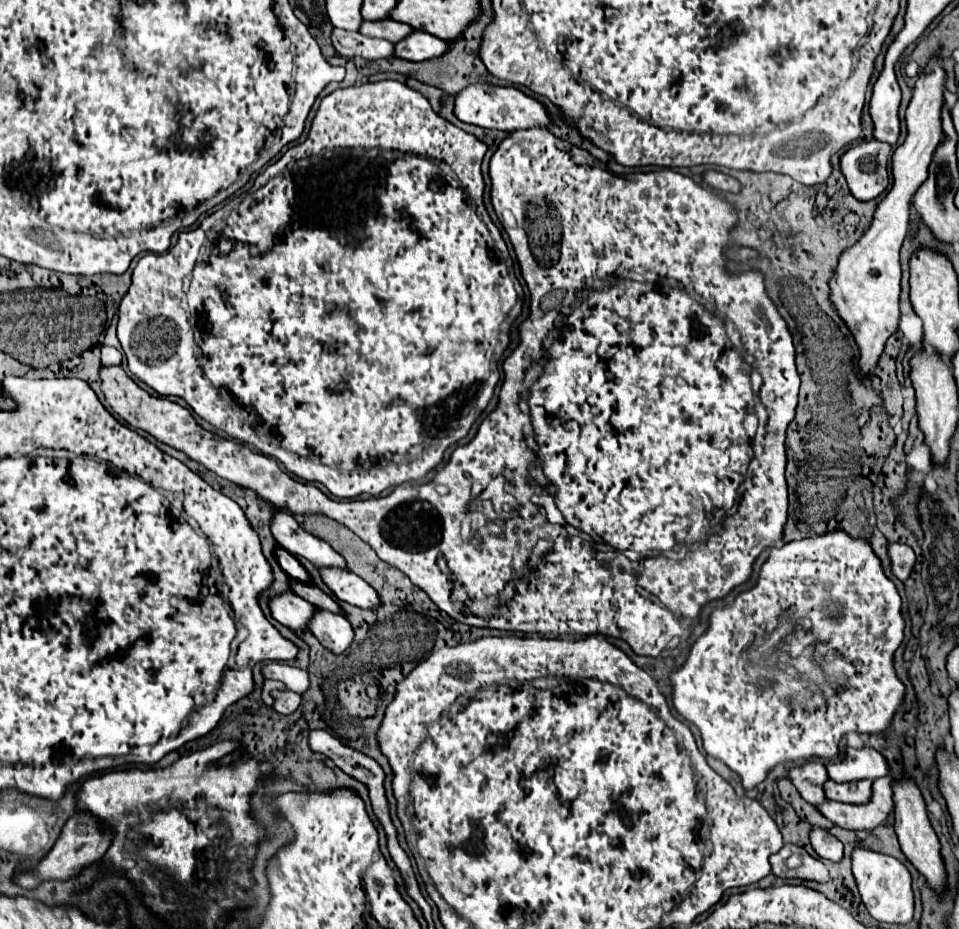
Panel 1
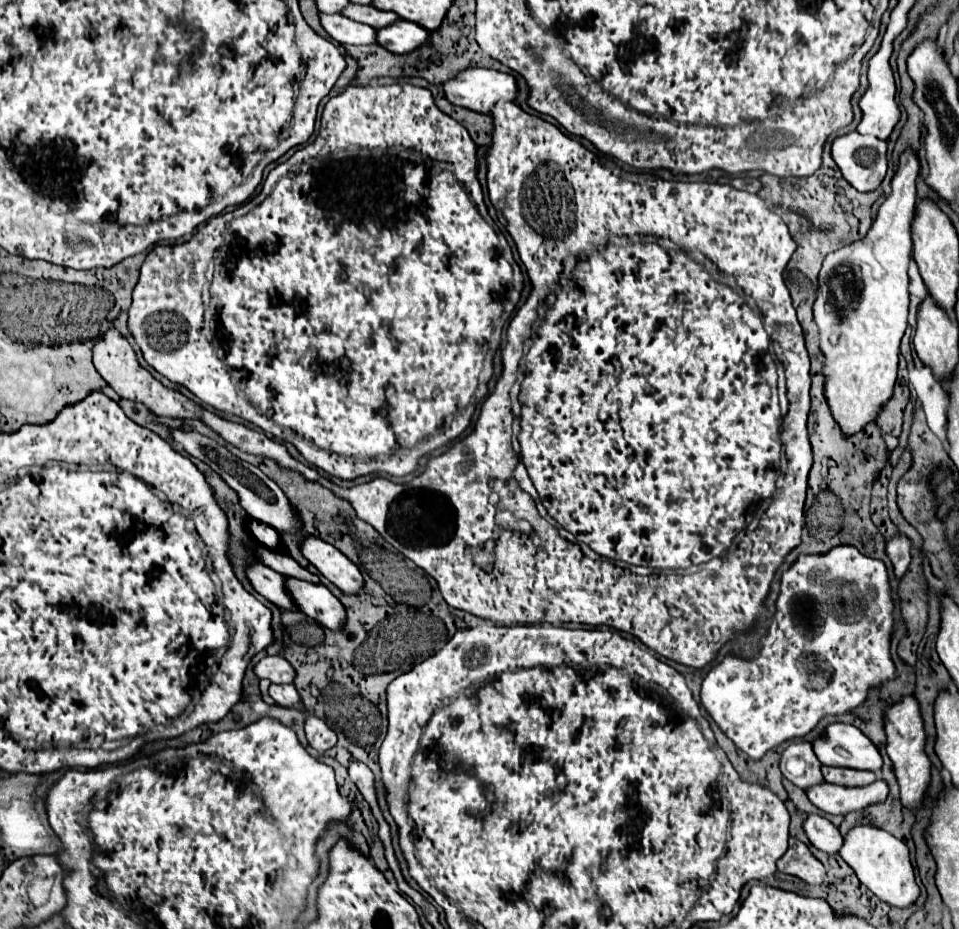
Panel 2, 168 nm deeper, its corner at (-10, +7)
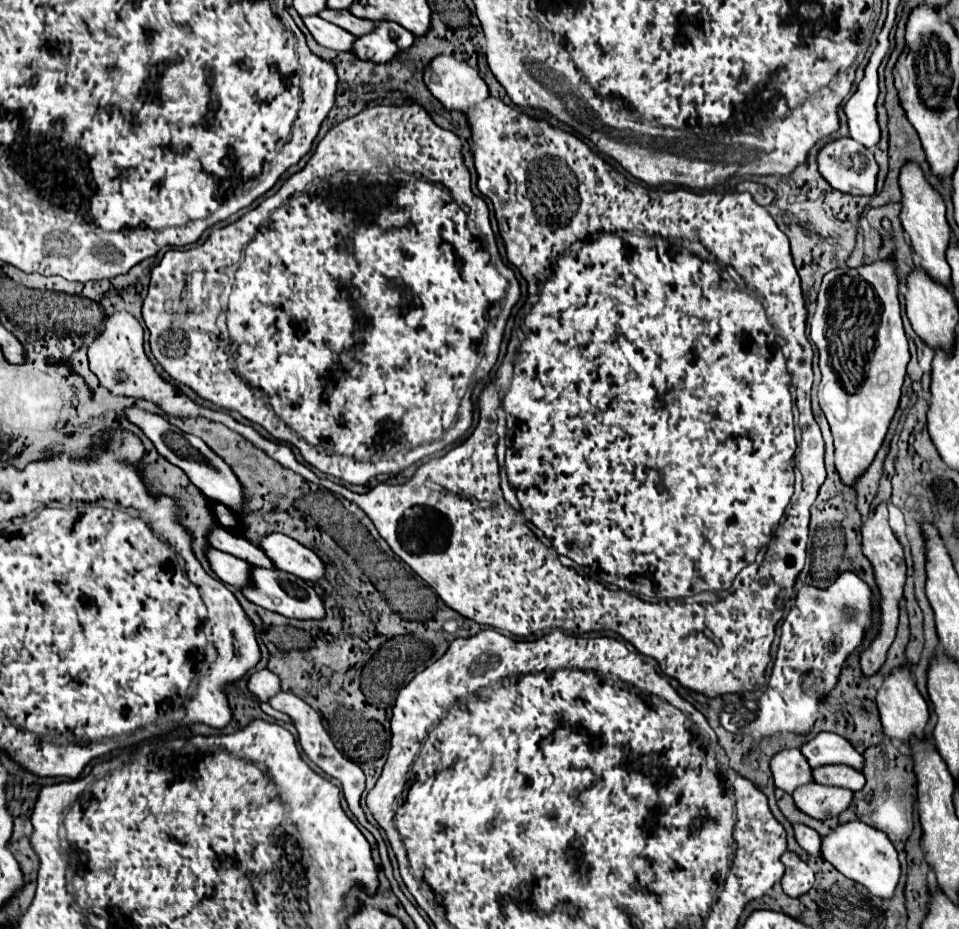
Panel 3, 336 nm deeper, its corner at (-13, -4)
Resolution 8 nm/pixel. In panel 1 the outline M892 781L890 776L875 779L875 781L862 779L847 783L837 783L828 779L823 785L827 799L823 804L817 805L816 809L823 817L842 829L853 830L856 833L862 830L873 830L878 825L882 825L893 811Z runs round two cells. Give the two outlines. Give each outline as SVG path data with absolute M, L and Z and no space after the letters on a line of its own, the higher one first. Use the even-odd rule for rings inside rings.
M890 776L872 781L871 800L863 804L854 805L826 799L823 804L817 805L816 809L823 817L842 829L853 830L856 833L873 830L882 825L893 811L892 781Z
M828 779L823 785L825 796L832 801L840 803L852 803L854 805L863 804L871 800L872 781L862 779L847 783L837 783Z

